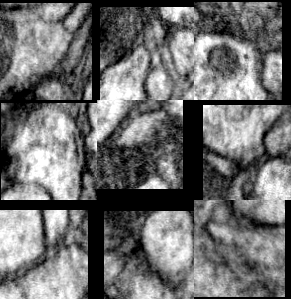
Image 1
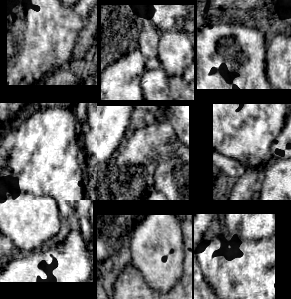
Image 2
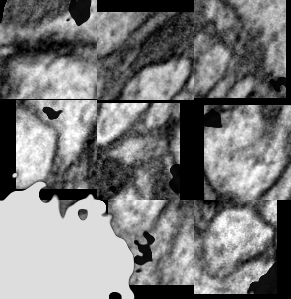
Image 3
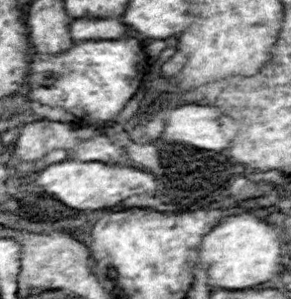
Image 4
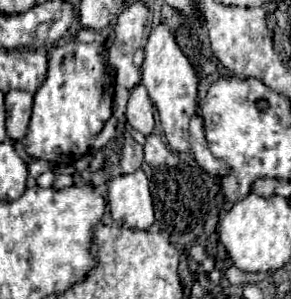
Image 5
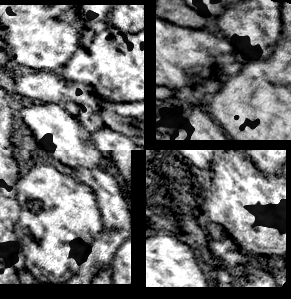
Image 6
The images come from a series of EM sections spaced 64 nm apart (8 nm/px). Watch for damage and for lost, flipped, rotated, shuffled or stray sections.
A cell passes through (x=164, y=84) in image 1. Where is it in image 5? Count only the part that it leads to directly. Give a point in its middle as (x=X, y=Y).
(x=139, y=112)

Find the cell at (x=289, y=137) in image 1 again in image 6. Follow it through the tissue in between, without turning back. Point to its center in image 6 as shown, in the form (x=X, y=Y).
(x=168, y=5)

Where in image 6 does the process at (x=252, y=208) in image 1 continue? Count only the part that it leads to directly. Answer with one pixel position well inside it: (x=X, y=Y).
(x=253, y=23)

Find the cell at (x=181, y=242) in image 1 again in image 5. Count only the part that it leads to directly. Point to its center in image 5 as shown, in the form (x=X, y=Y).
(x=130, y=202)

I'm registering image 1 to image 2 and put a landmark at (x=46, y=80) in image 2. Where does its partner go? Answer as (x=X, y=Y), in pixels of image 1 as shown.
(x=36, y=90)

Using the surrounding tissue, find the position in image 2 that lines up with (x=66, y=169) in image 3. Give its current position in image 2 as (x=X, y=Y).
(x=73, y=207)

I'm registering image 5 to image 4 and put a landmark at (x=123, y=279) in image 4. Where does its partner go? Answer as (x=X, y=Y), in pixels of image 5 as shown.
(x=273, y=116)

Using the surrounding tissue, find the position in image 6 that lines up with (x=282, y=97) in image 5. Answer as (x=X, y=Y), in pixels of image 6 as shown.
(x=16, y=219)

